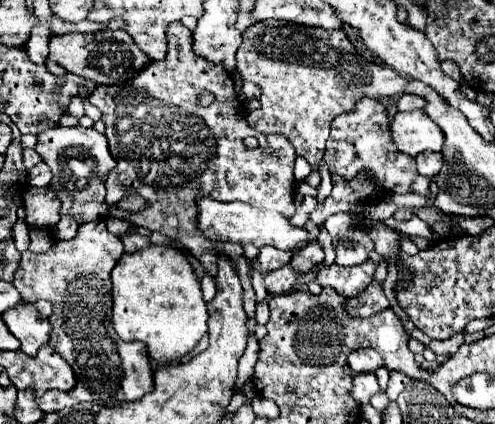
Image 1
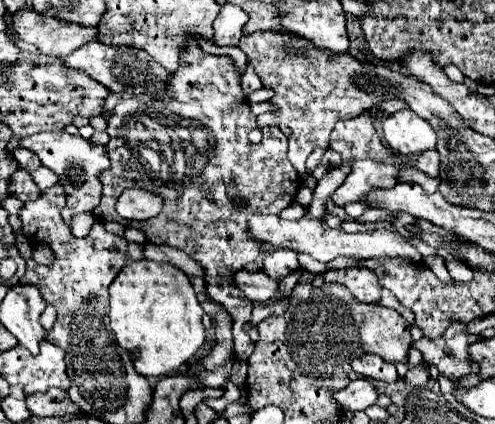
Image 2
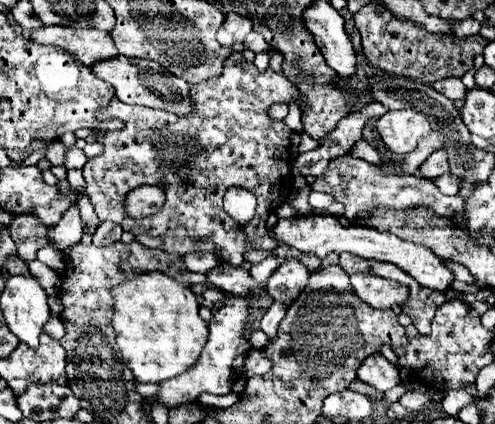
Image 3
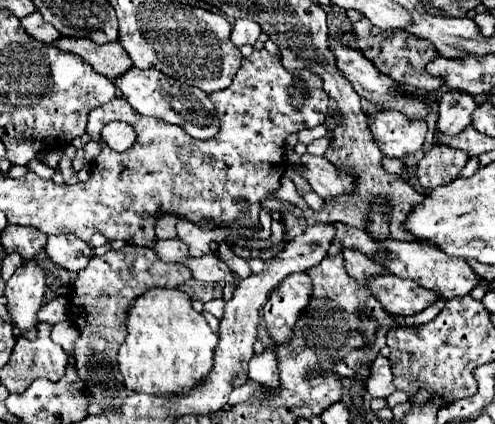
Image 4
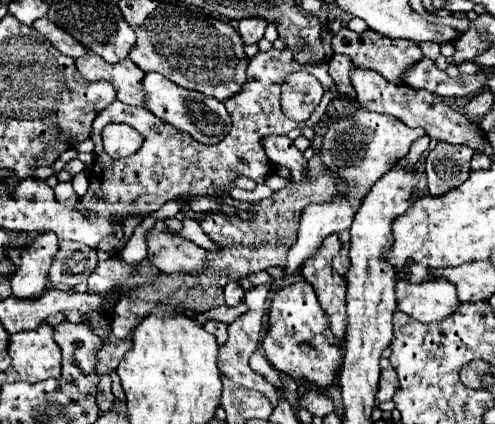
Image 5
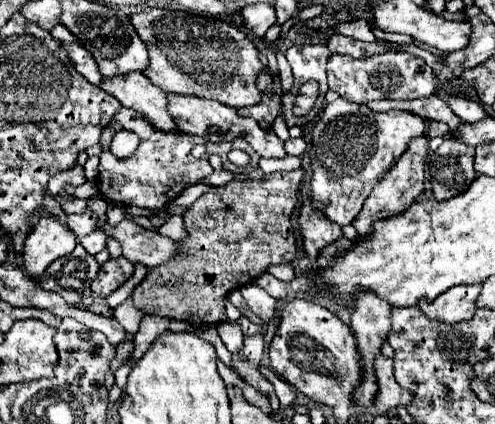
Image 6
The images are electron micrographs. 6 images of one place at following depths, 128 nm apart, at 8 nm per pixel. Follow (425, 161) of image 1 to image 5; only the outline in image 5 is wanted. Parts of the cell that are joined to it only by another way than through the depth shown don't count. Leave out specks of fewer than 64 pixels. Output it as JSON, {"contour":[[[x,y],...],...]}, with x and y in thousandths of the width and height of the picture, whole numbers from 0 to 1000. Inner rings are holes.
{"contour":[[[885,335],[861,373],[861,415],[869,462],[893,462],[913,443],[925,443],[949,415],[949,377],[958,354],[945,344],[921,344]]]}

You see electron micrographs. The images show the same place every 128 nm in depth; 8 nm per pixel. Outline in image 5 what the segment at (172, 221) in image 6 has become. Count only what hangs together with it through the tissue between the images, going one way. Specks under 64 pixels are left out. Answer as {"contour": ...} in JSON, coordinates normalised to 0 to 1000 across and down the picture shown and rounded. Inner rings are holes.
{"contour":[[[372,514],[368,528],[372,528],[372,533],[368,533],[360,547],[352,547],[352,552],[364,552],[364,557],[372,557],[376,566],[388,566],[392,575],[408,580],[408,585],[420,590],[420,594],[444,594],[444,585],[408,547],[408,538],[404,538],[404,528],[400,528],[396,519]]]}

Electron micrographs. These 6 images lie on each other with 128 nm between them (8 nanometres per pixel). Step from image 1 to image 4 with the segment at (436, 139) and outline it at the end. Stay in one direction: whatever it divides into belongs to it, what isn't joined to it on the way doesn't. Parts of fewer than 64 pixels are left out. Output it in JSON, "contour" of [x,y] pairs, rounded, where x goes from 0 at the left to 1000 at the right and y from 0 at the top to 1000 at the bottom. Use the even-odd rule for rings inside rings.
{"contour":[[[792,259],[747,269],[743,302],[776,373],[812,373],[844,358],[865,311],[857,283],[824,283],[816,269]]]}

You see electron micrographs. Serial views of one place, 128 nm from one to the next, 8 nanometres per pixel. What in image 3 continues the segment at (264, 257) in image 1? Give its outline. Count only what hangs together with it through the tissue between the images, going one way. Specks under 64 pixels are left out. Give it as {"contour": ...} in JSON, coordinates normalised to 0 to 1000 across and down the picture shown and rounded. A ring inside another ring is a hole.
{"contour":[[[594,608],[570,623],[541,660],[537,689],[549,698],[554,712],[586,722],[602,693],[622,675],[622,637]]]}

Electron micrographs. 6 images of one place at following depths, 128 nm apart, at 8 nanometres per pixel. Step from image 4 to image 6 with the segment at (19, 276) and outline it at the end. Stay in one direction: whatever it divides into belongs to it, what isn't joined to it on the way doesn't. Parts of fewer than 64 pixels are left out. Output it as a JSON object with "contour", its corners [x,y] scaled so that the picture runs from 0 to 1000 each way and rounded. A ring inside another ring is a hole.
{"contour":[[[105,509],[81,514],[57,552],[44,599],[57,651],[69,656],[85,646],[113,608],[137,604],[154,585],[154,575],[158,561],[137,533],[105,519]]]}

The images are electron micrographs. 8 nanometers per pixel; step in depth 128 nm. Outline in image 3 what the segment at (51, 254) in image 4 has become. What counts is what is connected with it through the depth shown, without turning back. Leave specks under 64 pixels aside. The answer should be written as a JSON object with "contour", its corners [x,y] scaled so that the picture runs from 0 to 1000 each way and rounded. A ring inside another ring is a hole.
{"contour":[[[145,486],[129,505],[121,528],[105,547],[97,547],[97,566],[105,566],[105,580],[125,599],[133,599],[149,575],[166,566],[166,519],[154,486]]]}

